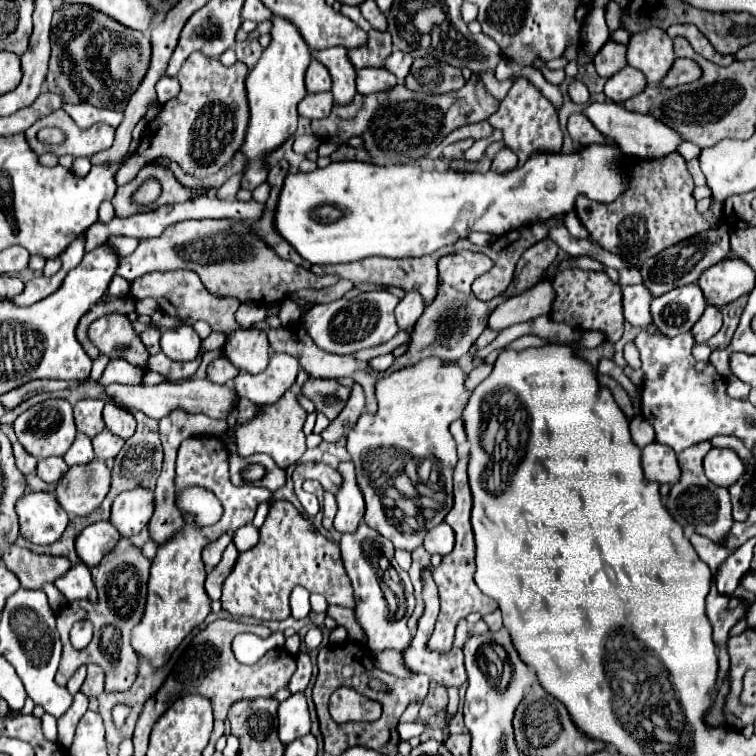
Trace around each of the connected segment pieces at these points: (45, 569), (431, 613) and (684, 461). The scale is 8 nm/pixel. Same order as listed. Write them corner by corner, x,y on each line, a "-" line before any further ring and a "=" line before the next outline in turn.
16,545
6,547
2,561
18,577
24,589
42,589
44,583
54,583
70,569
70,561
66,557
38,555
=
432,571
424,573
424,591
422,591
422,599
426,603
424,615
418,621
418,631
414,635
414,641
410,643
410,647
404,651
404,663
408,669
412,669
414,673
426,673
430,679
434,679
436,683
444,685
444,687
460,687
466,681
466,669
464,669
464,655
462,655
462,645
468,639
468,625
466,619
458,621
456,627
456,637
454,637
454,647
448,653
436,653
428,649
428,639
432,637
432,629
436,623
436,615
438,615
438,589
432,581
=
702,441
678,455
678,463
682,469
680,481
672,485
670,489
670,499
668,499
668,511
670,515
680,523
680,525
694,525
694,531
698,535
704,535
712,539
714,543
724,543
724,537
728,537
728,529
732,529
734,519
732,519
732,505
730,505
730,495
728,489
712,485
704,477
702,469
702,459
710,451
710,443

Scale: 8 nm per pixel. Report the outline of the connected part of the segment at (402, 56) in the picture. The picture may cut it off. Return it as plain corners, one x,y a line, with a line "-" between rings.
398,49
386,59
386,69
388,71
392,71
396,77
398,77
398,81
404,81
404,77
408,75
408,71
410,71
410,67
412,67
412,57
408,57
408,53
400,53

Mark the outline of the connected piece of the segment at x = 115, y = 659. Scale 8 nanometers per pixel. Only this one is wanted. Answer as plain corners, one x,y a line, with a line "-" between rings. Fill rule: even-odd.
120,539
120,543
116,545
114,551
110,551
100,563
98,567
92,569
92,577
98,589
98,601
90,603
90,601
74,601
68,603
66,607
56,611
56,627
58,633
62,637
62,661
56,673
56,683
58,685
66,685
68,679
74,675
74,671
82,665
94,663
100,665
106,681
104,681
104,689
108,693
116,693
116,691
128,691
130,685
134,683
136,675
138,675
138,653
132,649
130,645
130,631
134,629
136,623
140,623
142,615
144,615
144,605
146,605
146,583
148,583
148,571
150,571
150,561
142,555
140,549
136,549
128,539
-
80,619
90,619
94,625
94,639
86,649
72,649
68,633
72,629
72,625

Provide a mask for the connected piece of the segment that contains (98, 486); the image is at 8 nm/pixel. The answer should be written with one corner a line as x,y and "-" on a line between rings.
104,461
70,467
56,485
58,503
68,515
86,517
104,501
110,489
110,469

